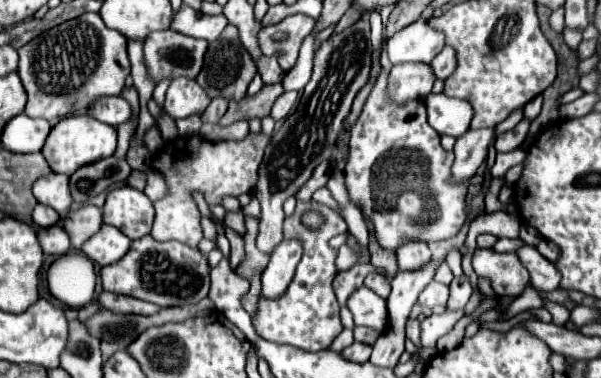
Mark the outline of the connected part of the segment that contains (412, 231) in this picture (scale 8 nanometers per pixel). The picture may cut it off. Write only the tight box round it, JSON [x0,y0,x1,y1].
[344,71,482,251]

